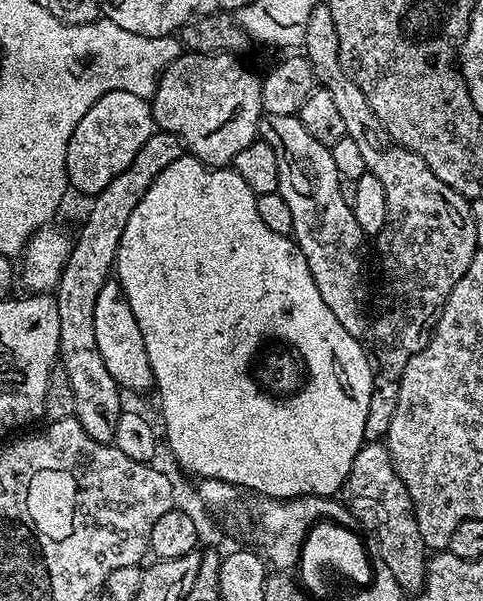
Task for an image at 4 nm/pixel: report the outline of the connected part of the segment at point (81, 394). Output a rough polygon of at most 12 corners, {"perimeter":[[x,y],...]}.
{"perimeter":[[157,130],[72,239],[55,287],[77,423],[112,443],[122,391],[95,344],[95,299],[127,219],[183,156]]}

